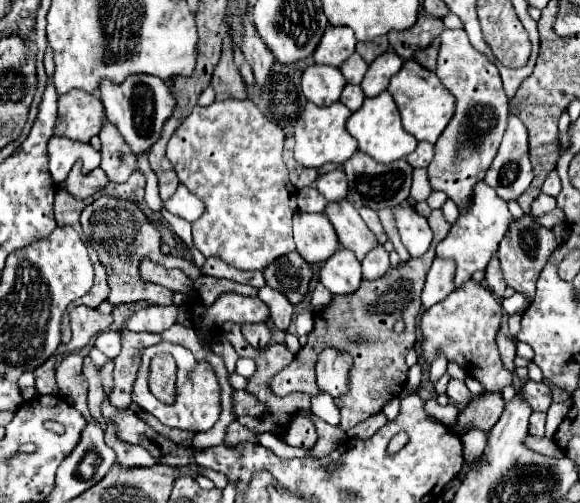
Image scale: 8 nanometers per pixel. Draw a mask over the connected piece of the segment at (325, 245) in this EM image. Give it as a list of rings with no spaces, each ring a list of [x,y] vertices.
[[[297,212],[293,218],[293,236],[297,252],[309,262],[325,262],[337,248],[337,234],[325,214],[307,214]]]

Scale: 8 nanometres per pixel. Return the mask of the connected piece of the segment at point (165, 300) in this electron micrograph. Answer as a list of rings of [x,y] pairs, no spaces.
[[[99,196],[91,204],[85,206],[81,212],[81,228],[91,244],[91,248],[97,252],[99,262],[107,266],[107,276],[109,276],[109,298],[107,302],[111,304],[125,304],[127,300],[149,300],[151,304],[159,306],[169,306],[173,304],[173,290],[167,290],[157,284],[147,284],[139,278],[139,262],[149,256],[155,262],[161,262],[165,268],[178,268],[192,280],[200,276],[201,269],[193,262],[171,254],[161,254],[159,246],[159,232],[157,228],[147,220],[147,216],[141,212],[135,202],[127,202],[121,198],[111,198],[111,196]]]

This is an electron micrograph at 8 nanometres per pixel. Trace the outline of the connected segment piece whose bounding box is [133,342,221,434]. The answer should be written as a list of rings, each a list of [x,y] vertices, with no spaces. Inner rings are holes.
[[[161,342],[161,344],[149,346],[149,348],[143,350],[143,364],[139,368],[139,376],[137,376],[135,386],[133,386],[133,402],[139,404],[149,414],[153,414],[165,426],[191,430],[195,434],[207,432],[209,428],[213,428],[213,424],[217,422],[217,418],[221,414],[219,384],[217,384],[217,378],[215,378],[215,372],[211,368],[211,364],[209,362],[195,362],[191,350],[187,350],[179,344],[169,344],[169,342]],[[157,352],[171,354],[175,358],[175,364],[177,364],[177,384],[175,384],[177,390],[175,390],[175,402],[173,404],[159,402],[149,390],[149,364],[151,364],[153,354],[157,354]]]

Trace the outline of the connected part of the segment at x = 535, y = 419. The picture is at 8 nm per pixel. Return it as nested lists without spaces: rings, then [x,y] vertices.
[[[533,412],[529,418],[529,434],[543,438],[545,436],[545,414],[543,412]]]

